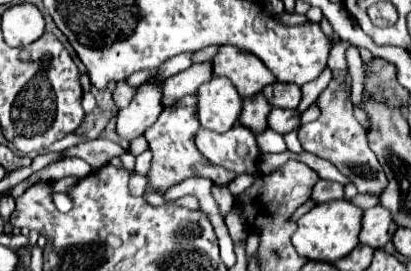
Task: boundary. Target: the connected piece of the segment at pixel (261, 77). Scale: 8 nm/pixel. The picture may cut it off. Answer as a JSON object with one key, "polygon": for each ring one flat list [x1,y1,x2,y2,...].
{"polygon":[[219,47,213,57,213,73,229,77,241,97,251,97,263,91,269,83,275,83,275,75,255,55,237,47]]}

